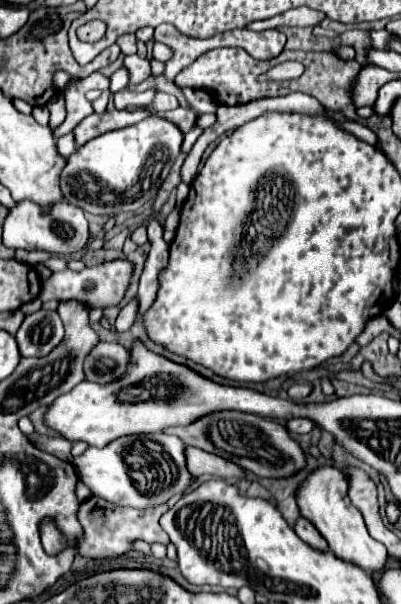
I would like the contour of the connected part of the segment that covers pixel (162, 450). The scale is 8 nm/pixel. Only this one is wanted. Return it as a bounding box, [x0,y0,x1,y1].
[74,433,196,509]

